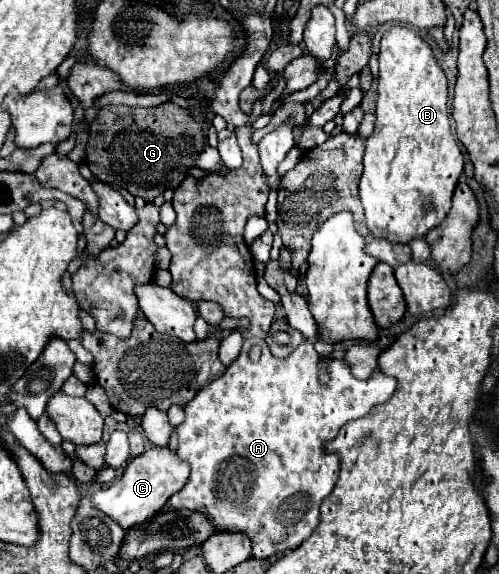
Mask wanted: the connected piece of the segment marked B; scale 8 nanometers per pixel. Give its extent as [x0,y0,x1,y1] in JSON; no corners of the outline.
[360,26,464,244]

